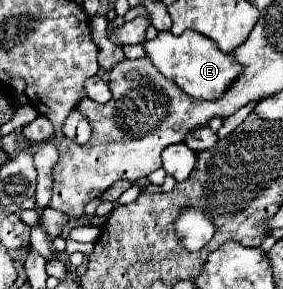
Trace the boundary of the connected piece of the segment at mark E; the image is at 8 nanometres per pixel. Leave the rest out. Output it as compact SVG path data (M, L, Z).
M186 30L180 36L174 36L172 32L158 32L154 40L146 40L142 46L152 64L192 98L216 100L240 74L240 64L230 54L220 52L210 38L194 30Z

